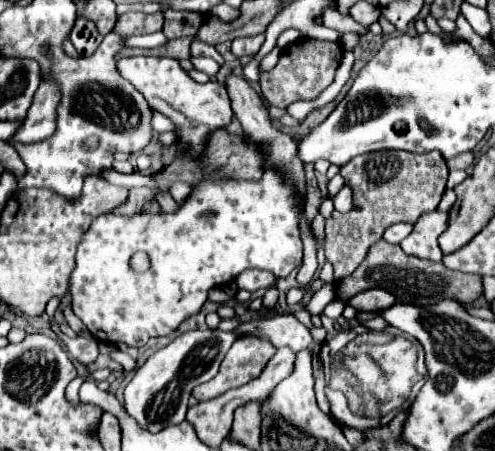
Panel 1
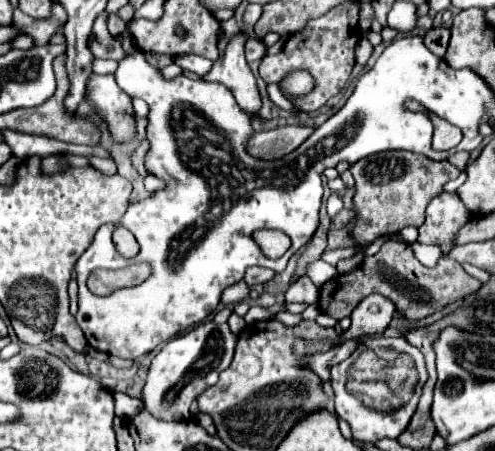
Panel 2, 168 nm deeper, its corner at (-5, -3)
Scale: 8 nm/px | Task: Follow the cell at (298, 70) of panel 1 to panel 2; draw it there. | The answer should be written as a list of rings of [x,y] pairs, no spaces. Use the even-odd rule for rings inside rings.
[[[347,2],[347,4],[339,4],[335,8],[331,8],[325,16],[321,16],[319,20],[311,20],[311,24],[307,24],[307,28],[303,32],[295,32],[283,46],[283,50],[275,56],[265,56],[259,64],[259,76],[267,82],[267,84],[277,84],[281,86],[281,82],[297,70],[307,70],[313,80],[315,86],[309,94],[305,96],[289,96],[287,100],[291,104],[295,104],[299,110],[303,112],[315,112],[319,110],[329,98],[333,98],[335,94],[339,94],[339,90],[347,84],[347,78],[353,70],[355,64],[355,44],[359,42],[361,30],[359,30],[359,18],[357,18],[359,6],[357,2]]]

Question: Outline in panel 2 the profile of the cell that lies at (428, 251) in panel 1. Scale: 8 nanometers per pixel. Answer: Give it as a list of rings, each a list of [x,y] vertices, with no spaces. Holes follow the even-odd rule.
[[[443,192],[427,206],[427,218],[419,228],[419,244],[437,244],[443,254],[453,248],[455,234],[471,218],[457,194]]]

